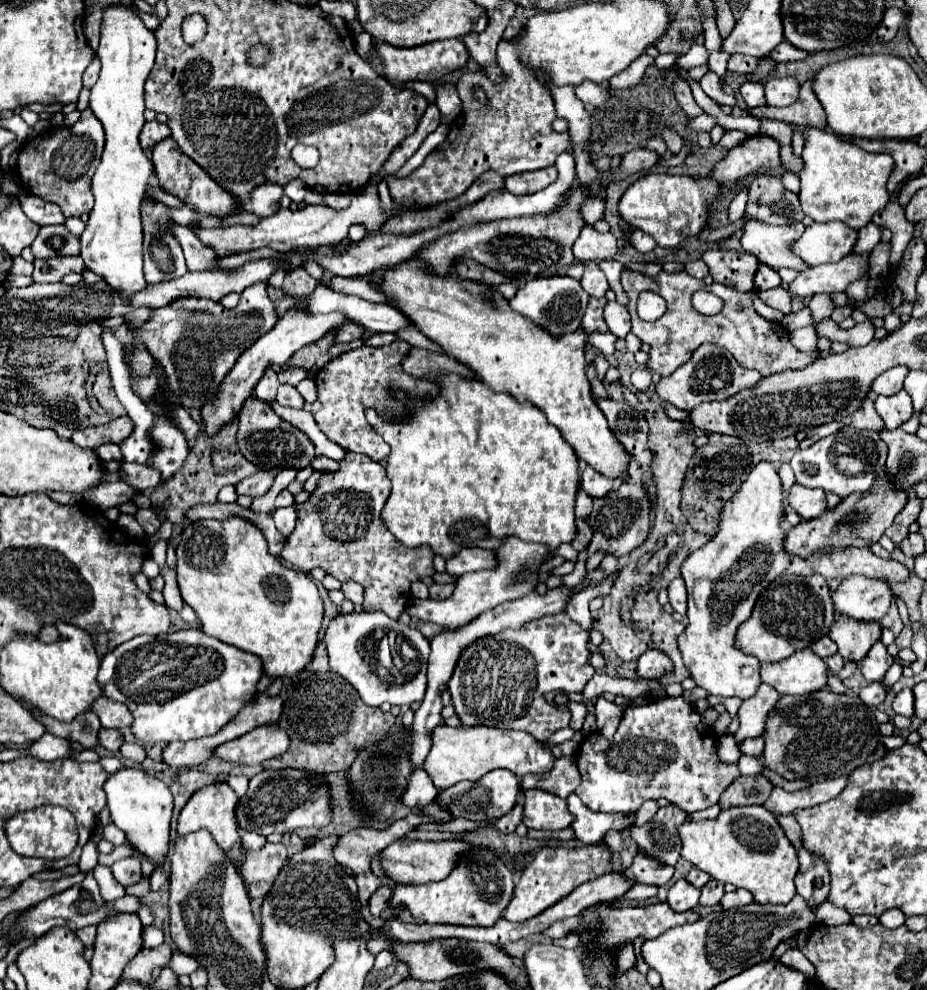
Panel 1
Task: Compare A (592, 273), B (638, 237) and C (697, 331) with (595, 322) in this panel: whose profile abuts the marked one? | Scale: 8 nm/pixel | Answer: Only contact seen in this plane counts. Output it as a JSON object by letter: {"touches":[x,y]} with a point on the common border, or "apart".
{"A":{"touches":[596,297]},"B":"apart","C":"apart"}

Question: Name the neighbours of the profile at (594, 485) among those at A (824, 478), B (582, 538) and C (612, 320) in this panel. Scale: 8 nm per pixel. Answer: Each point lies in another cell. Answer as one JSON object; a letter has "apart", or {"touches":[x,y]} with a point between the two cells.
{"A":"apart","B":"apart","C":"apart"}

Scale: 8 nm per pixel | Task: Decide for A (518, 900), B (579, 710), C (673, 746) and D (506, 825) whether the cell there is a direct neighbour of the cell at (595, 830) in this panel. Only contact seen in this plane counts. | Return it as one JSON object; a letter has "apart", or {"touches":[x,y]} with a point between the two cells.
{"A":{"touches":[589,844]},"B":"apart","C":{"touches":[599,811]},"D":"apart"}

